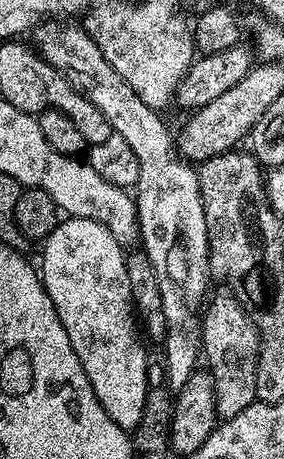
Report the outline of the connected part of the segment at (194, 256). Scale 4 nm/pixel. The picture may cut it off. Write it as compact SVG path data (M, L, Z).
M78 23L43 24L33 34L33 44L43 59L56 67L56 71L60 71L60 75L64 75L64 79L68 79L68 83L72 83L72 87L88 99L88 103L104 111L114 133L120 135L120 139L132 147L132 155L136 155L140 167L134 197L134 205L138 208L138 232L141 244L146 244L146 257L158 280L158 301L162 304L159 305L160 311L166 320L166 383L171 390L177 391L186 386L200 365L200 306L207 296L206 284L212 281L208 219L204 215L198 169L180 156L175 134L172 129L170 133L163 114L148 107L148 103L144 103L144 99L140 99L140 95L136 95L124 79L120 79L116 67L104 59L104 51L96 47L85 28L74 24Z

